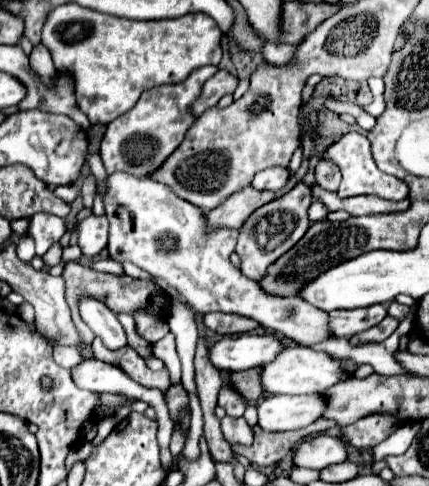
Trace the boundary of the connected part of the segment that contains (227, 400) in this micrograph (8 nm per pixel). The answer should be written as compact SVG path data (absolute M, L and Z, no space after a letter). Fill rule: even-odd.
M225 384L219 394L219 406L223 406L227 410L227 416L231 418L241 418L245 412L245 400L239 394L233 394L233 390L229 390L229 386Z

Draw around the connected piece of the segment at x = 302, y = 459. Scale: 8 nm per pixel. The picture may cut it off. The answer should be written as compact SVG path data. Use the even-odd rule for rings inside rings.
M317 434L297 446L293 452L293 464L311 470L323 470L325 466L339 464L347 460L345 444L339 436Z

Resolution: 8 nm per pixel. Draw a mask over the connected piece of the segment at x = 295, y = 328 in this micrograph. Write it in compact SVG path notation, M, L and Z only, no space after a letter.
M109 174L103 206L109 220L107 250L111 258L117 262L129 260L153 278L165 280L163 284L181 294L197 312L241 314L301 344L315 344L329 338L327 312L309 306L301 298L269 294L255 280L245 278L229 262L239 232L225 228L209 232L205 228L205 212L177 198L159 182L133 174Z

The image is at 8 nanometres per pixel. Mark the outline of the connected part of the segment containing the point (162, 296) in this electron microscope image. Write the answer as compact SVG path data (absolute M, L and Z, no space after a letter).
M69 262L61 274L65 278L65 298L67 304L71 308L73 318L79 318L79 300L83 296L101 300L113 314L135 314L137 310L149 310L153 316L157 316L157 320L167 320L169 314L169 306L171 306L171 298L165 294L165 290L153 282L145 282L145 280L137 280L131 276L115 276L115 274L103 274L103 272L95 272L87 266L81 266L77 262Z

